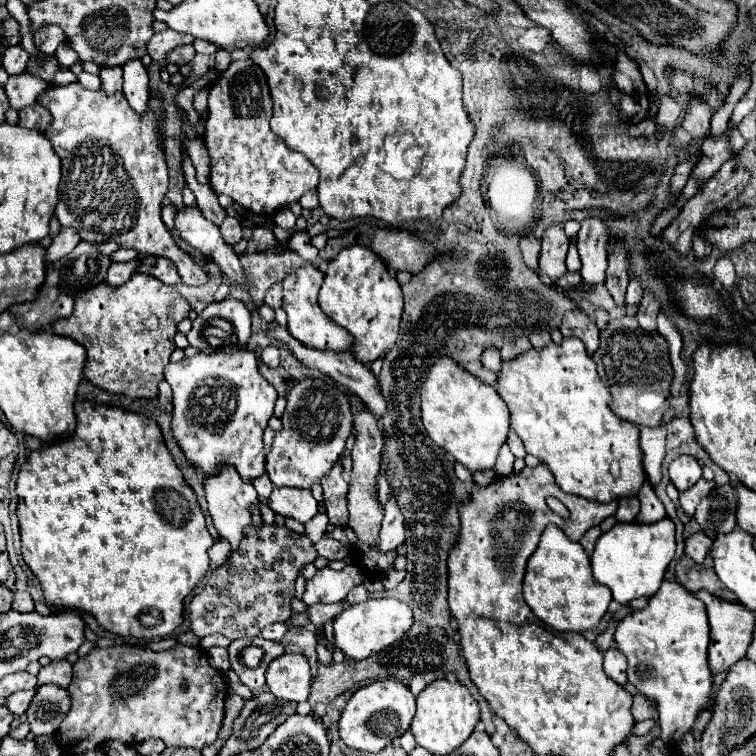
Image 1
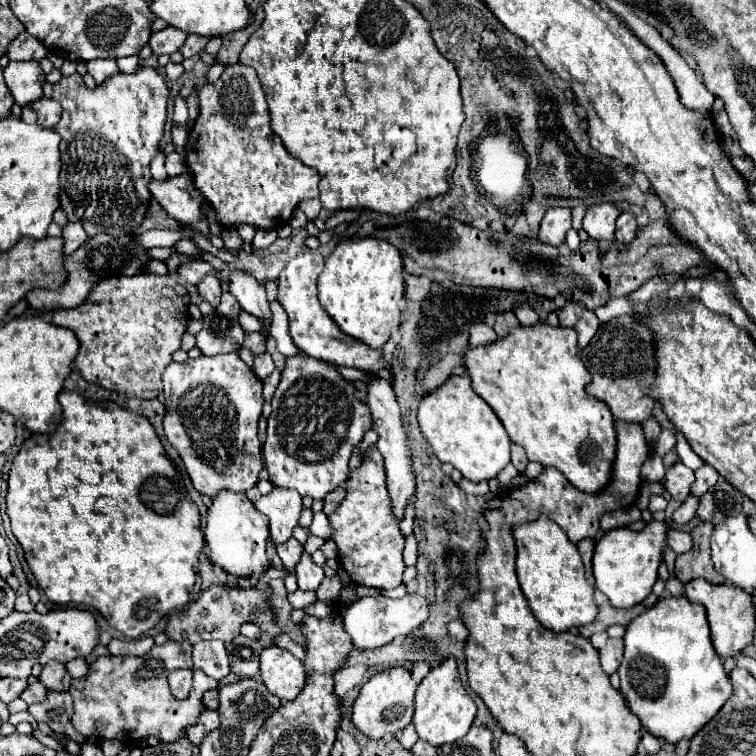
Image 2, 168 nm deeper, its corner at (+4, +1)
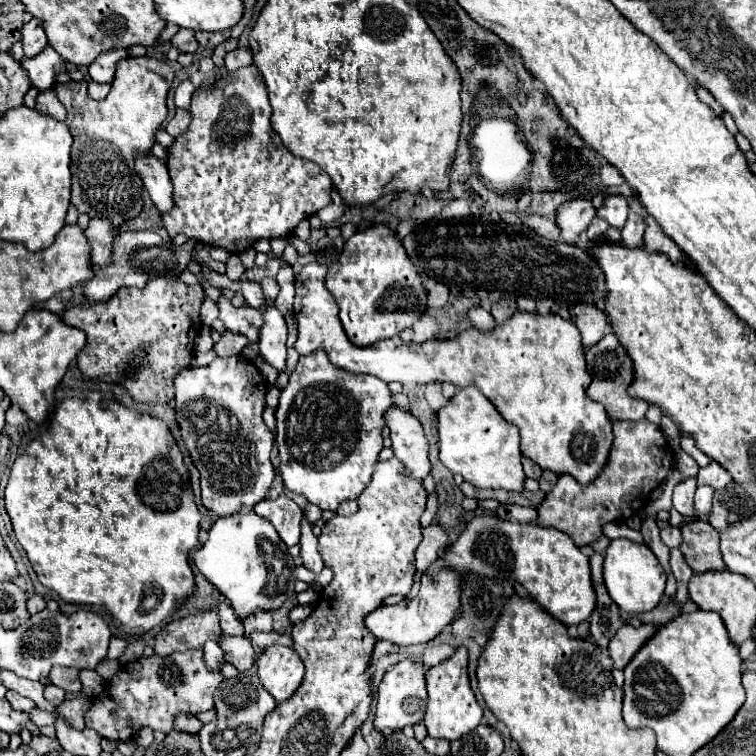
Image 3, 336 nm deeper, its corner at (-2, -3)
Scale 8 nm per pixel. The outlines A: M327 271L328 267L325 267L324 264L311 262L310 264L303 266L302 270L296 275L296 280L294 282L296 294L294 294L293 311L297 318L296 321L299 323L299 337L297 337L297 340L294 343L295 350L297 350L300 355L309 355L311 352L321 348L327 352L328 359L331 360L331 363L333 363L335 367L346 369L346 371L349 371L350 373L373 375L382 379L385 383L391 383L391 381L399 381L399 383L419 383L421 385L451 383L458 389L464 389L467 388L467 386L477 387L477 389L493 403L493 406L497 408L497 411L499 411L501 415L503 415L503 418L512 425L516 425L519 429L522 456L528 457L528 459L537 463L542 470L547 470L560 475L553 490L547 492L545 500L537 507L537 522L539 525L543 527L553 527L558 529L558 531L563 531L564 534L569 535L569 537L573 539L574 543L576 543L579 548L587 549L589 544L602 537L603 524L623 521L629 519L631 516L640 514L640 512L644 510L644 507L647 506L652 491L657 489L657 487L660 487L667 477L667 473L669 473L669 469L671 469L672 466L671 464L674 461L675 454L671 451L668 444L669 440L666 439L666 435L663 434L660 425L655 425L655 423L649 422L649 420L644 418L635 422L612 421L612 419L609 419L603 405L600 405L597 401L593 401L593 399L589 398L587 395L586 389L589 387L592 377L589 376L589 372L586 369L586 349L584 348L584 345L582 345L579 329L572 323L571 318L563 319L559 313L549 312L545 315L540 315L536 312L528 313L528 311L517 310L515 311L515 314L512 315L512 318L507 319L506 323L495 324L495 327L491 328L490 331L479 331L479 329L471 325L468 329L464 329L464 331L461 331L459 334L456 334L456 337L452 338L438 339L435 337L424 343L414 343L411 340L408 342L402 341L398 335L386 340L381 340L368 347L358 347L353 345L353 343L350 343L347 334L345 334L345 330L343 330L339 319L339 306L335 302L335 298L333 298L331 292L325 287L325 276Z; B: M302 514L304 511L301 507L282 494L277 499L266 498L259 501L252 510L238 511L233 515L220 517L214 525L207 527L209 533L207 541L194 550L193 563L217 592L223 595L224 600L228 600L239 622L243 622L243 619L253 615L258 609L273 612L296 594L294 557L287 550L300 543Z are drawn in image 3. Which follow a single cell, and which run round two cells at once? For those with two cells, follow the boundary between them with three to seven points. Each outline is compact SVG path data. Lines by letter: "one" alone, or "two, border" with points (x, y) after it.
A: two, border (612, 421), (608, 457), (594, 479), (590, 483), (581, 483), (570, 474), (560, 475)
B: two, border (252, 511), (264, 518), (288, 547)

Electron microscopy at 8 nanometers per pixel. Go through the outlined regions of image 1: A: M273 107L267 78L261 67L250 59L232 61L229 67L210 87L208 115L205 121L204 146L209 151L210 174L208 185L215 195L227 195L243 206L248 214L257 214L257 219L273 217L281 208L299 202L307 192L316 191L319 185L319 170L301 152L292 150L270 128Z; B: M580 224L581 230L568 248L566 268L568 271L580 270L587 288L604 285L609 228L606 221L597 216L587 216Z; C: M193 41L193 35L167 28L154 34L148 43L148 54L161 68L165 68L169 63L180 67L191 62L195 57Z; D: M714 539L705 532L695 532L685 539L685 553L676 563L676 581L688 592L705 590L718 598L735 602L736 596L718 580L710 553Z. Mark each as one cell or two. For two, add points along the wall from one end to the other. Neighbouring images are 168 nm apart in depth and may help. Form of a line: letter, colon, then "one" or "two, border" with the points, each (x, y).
A: one
B: two, border (575, 240), (581, 265), (580, 269)
C: two, border (191, 43), (178, 45), (165, 58), (166, 64)
D: two, border (708, 553), (700, 563), (688, 555), (684, 555)

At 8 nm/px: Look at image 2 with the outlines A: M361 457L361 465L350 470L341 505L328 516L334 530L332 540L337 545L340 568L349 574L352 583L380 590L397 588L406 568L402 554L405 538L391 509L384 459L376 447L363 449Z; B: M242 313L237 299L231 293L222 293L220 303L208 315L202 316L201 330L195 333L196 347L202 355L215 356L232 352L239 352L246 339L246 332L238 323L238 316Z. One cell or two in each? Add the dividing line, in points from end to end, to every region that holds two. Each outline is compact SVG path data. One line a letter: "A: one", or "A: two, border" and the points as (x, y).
A: one
B: one

